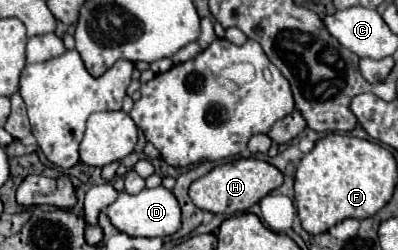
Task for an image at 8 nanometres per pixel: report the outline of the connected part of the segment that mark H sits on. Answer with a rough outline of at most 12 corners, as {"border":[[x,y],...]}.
{"border":[[240,158],[190,184],[214,214],[246,212],[280,188],[282,172]]}

